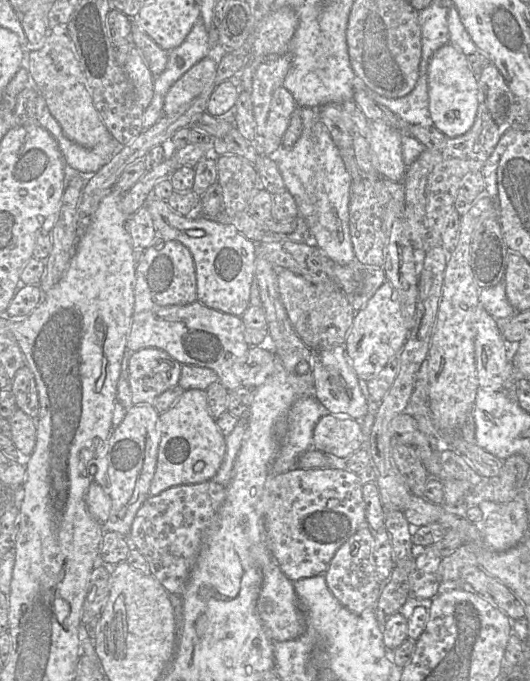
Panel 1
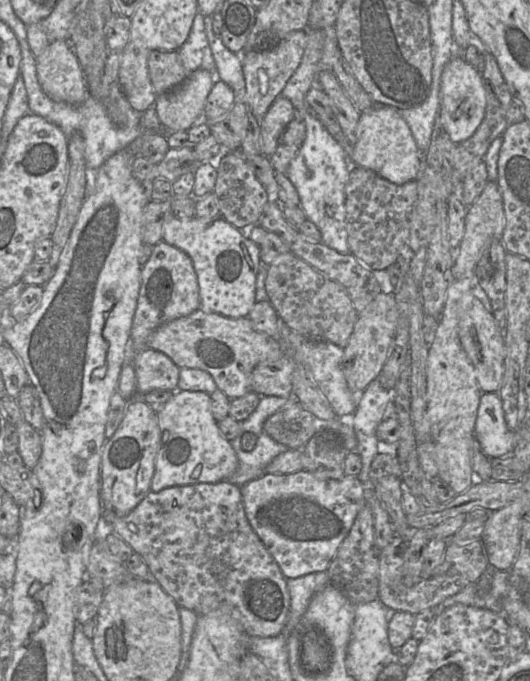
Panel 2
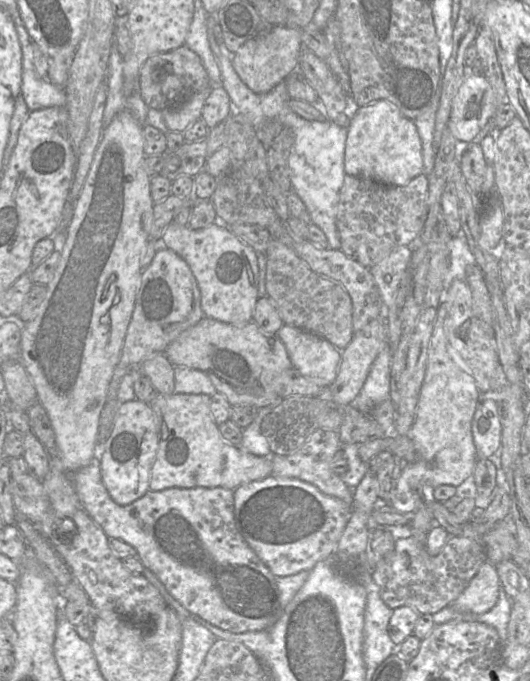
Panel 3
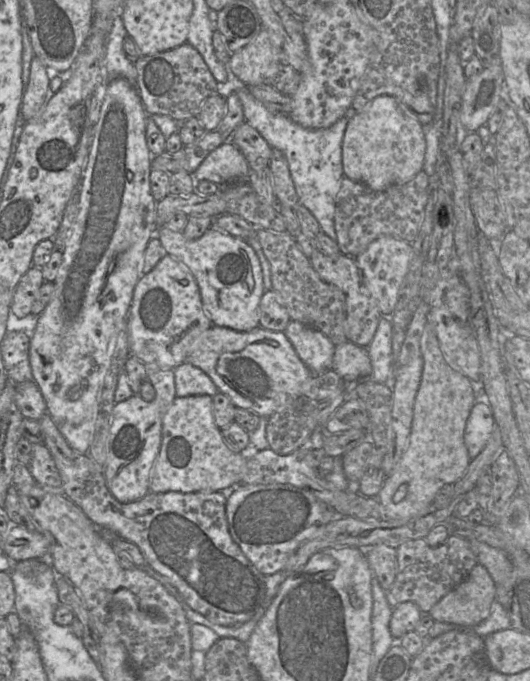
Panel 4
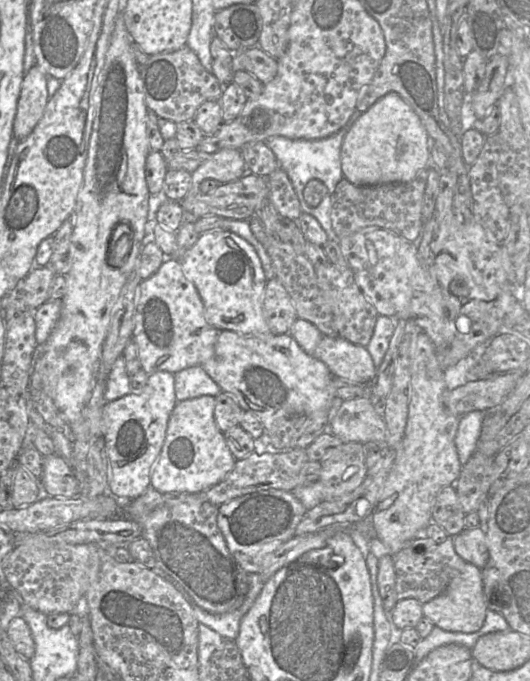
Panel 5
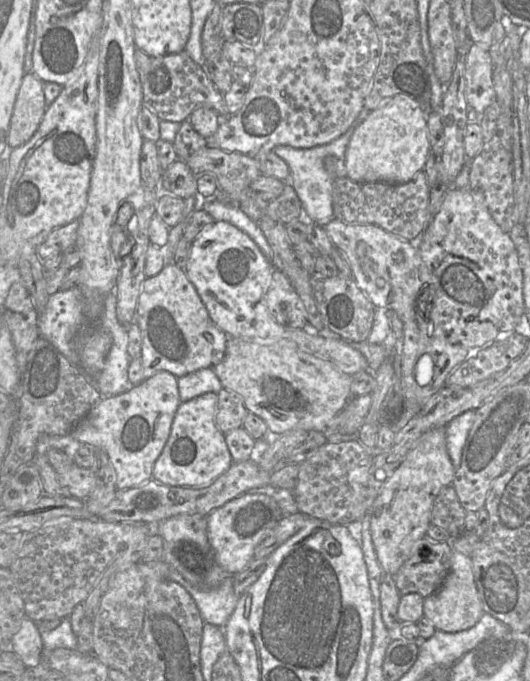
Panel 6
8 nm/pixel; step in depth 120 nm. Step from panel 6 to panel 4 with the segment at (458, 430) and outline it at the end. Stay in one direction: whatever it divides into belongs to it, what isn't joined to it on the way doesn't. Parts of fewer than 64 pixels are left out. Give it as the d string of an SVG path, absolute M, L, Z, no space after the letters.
M476 402L467 419L464 442L470 459L485 447L496 427L493 412L487 402Z

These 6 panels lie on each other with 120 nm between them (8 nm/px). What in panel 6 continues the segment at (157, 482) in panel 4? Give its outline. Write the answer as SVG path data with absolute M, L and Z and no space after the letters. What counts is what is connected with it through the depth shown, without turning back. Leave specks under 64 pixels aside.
M208 392L181 402L170 435L154 463L153 479L169 486L204 487L226 472L233 463L225 434L216 425L218 394Z

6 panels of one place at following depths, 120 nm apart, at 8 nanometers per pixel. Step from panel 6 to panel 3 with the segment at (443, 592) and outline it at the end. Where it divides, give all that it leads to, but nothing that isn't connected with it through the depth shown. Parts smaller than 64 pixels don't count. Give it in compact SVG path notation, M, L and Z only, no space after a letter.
M486 560L451 606L460 612L483 614L497 602L500 580L495 566Z

